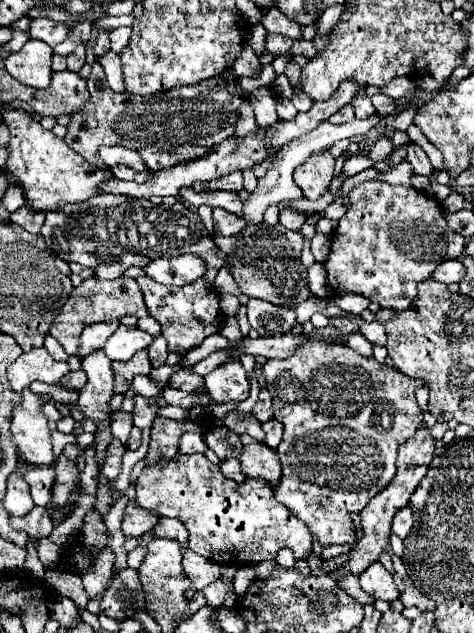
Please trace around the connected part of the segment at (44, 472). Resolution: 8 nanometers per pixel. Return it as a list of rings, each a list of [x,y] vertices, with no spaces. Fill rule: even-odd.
[[[43,465],[43,467],[29,467],[23,475],[23,479],[27,481],[27,485],[31,487],[31,497],[35,501],[35,505],[45,507],[51,495],[51,485],[55,479],[55,471],[51,465]]]

